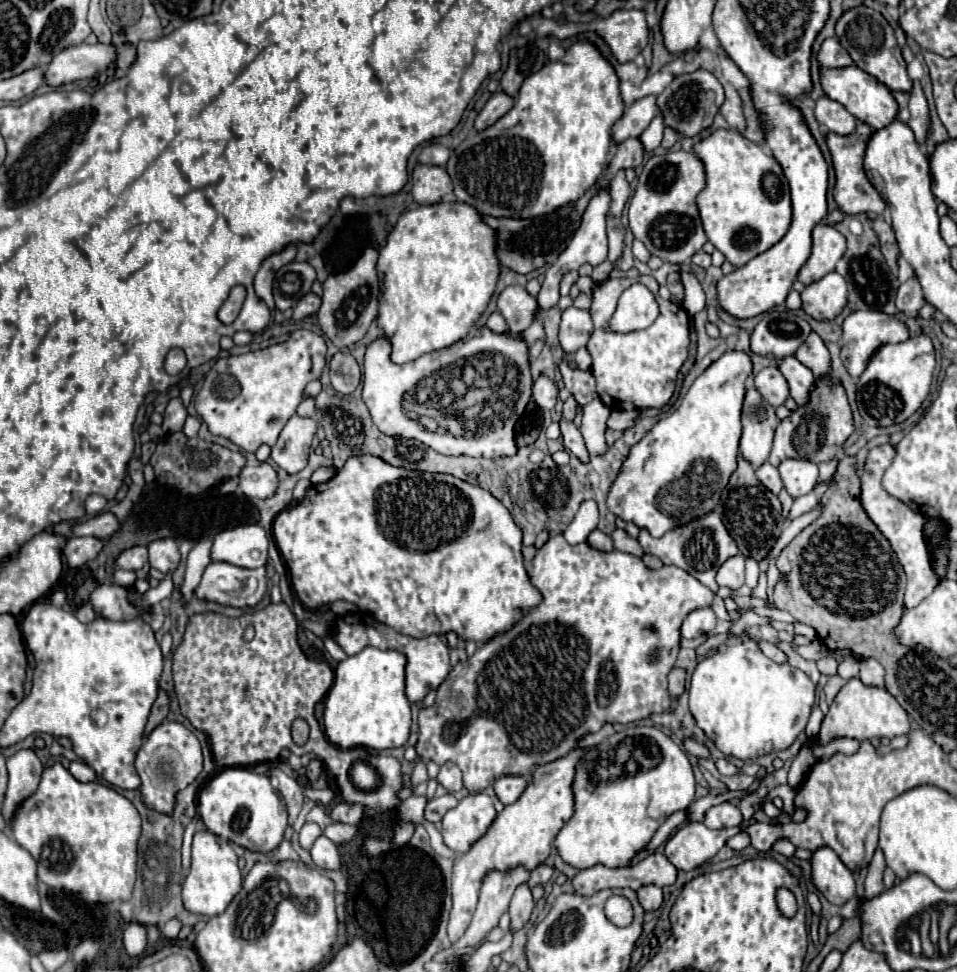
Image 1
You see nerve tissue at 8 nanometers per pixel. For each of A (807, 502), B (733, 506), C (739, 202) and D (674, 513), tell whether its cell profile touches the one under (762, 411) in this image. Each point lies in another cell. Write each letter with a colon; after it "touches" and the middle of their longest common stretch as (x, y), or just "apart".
A: apart
B: touches (747, 461)
C: apart
D: touches (740, 419)

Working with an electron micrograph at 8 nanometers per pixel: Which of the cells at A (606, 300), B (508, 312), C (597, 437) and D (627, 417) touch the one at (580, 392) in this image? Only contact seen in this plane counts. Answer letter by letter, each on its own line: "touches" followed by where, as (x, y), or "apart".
A: touches (595, 382)
B: apart
C: touches (589, 401)
D: apart

